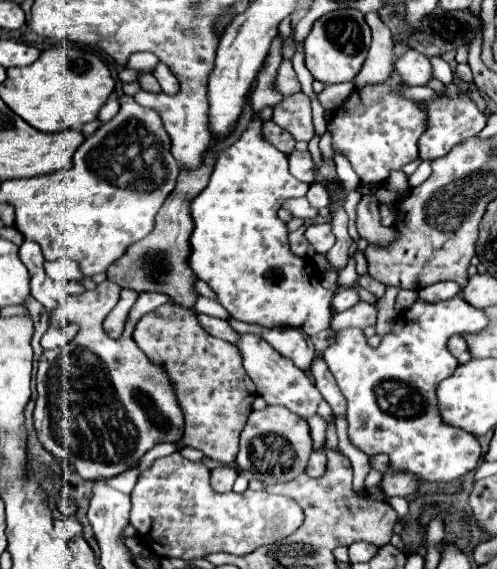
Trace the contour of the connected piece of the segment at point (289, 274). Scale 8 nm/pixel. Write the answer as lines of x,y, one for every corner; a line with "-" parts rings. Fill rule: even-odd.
276,34
270,46
270,52
258,72
256,90
252,94
254,116
250,120
248,130
240,136
236,144
232,144
230,148
218,154
208,186
190,202
190,216
194,220
194,230
190,236
192,252
188,256
188,262
196,278
204,280
212,288
212,292
216,294
216,300
228,310
232,318
248,324
258,324
264,328
274,328
274,326
304,328
308,336
316,336
318,332
328,330
330,326
330,320
332,320
330,298
334,296
334,292
322,288
320,274
312,260
298,258
296,254
290,252
286,224
282,224
282,220
276,216
276,212
280,210
286,198
306,196
310,184
296,182
296,178
288,170
288,158
262,138
262,122
256,114
260,108
274,107
284,98
274,84
278,66
282,62
282,44
284,44
282,36

